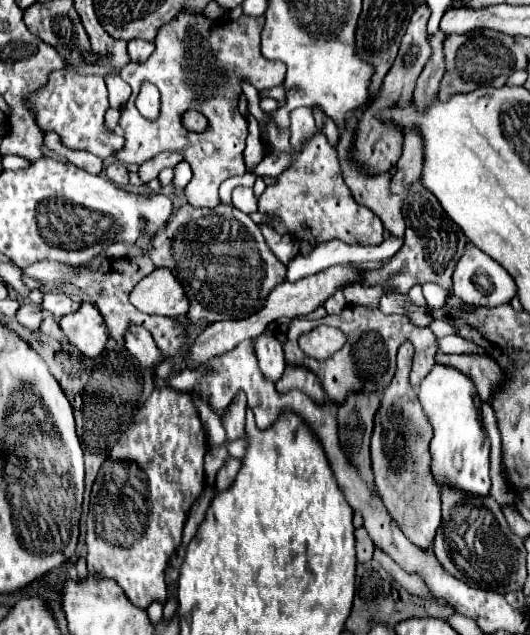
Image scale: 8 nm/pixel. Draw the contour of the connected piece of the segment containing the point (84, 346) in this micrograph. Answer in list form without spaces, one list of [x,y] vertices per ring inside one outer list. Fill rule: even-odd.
[[[81,303],[81,309],[61,317],[61,329],[71,345],[85,357],[97,357],[107,343],[107,327],[99,309],[91,303]]]

